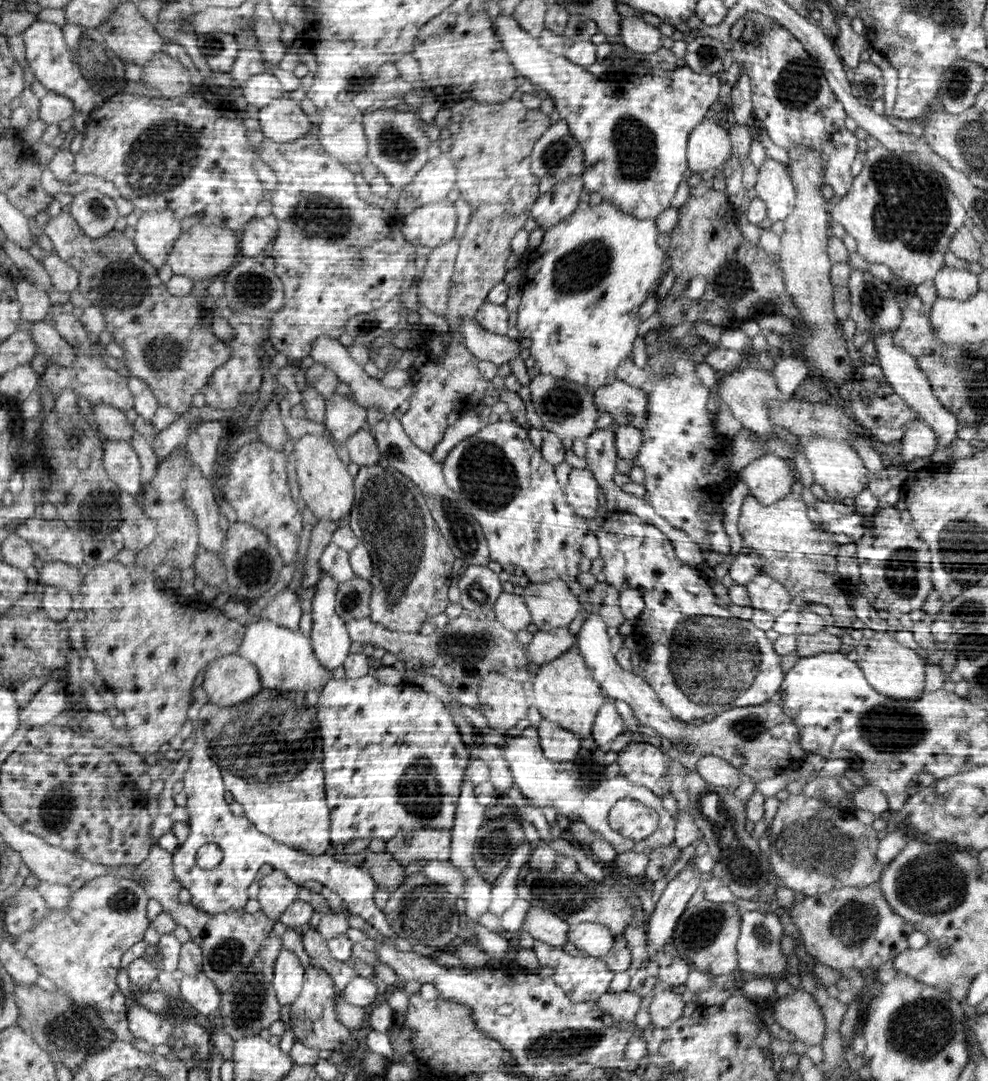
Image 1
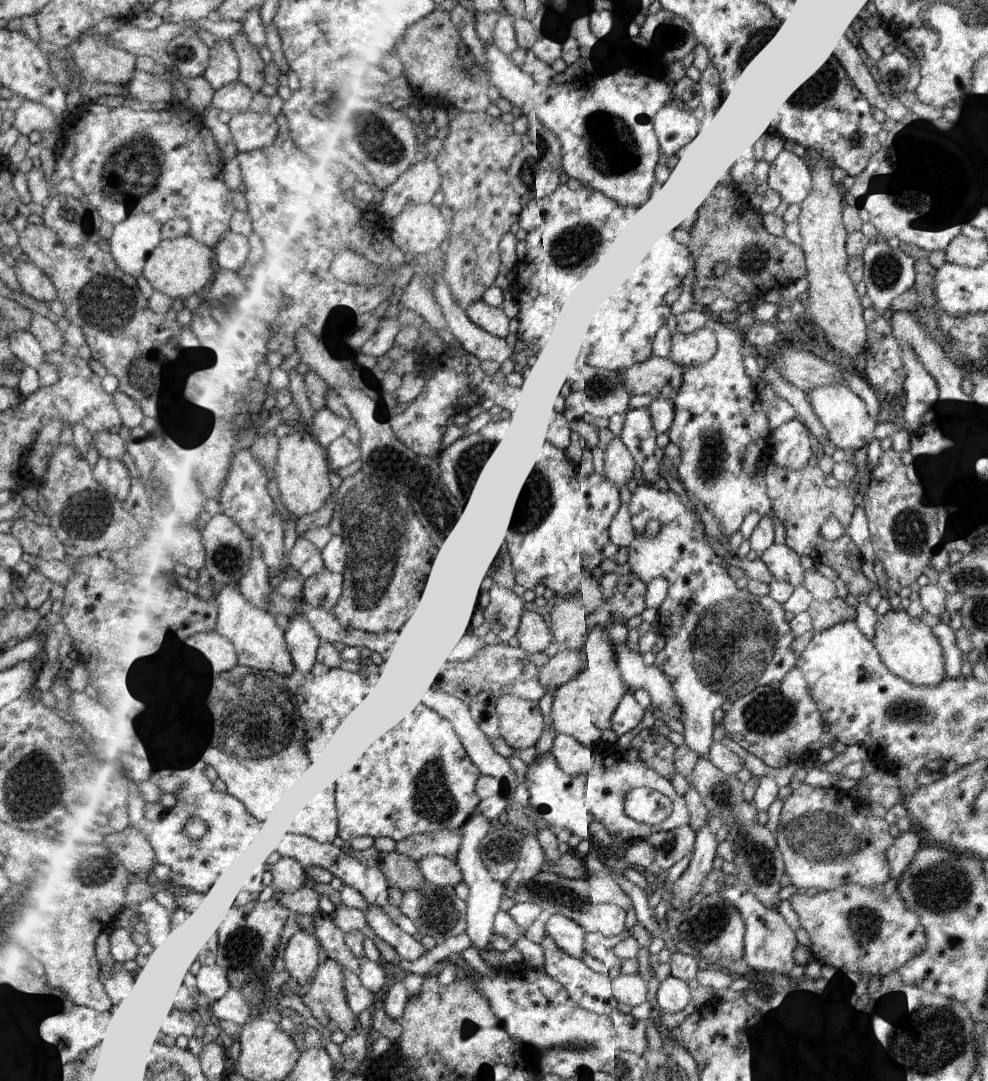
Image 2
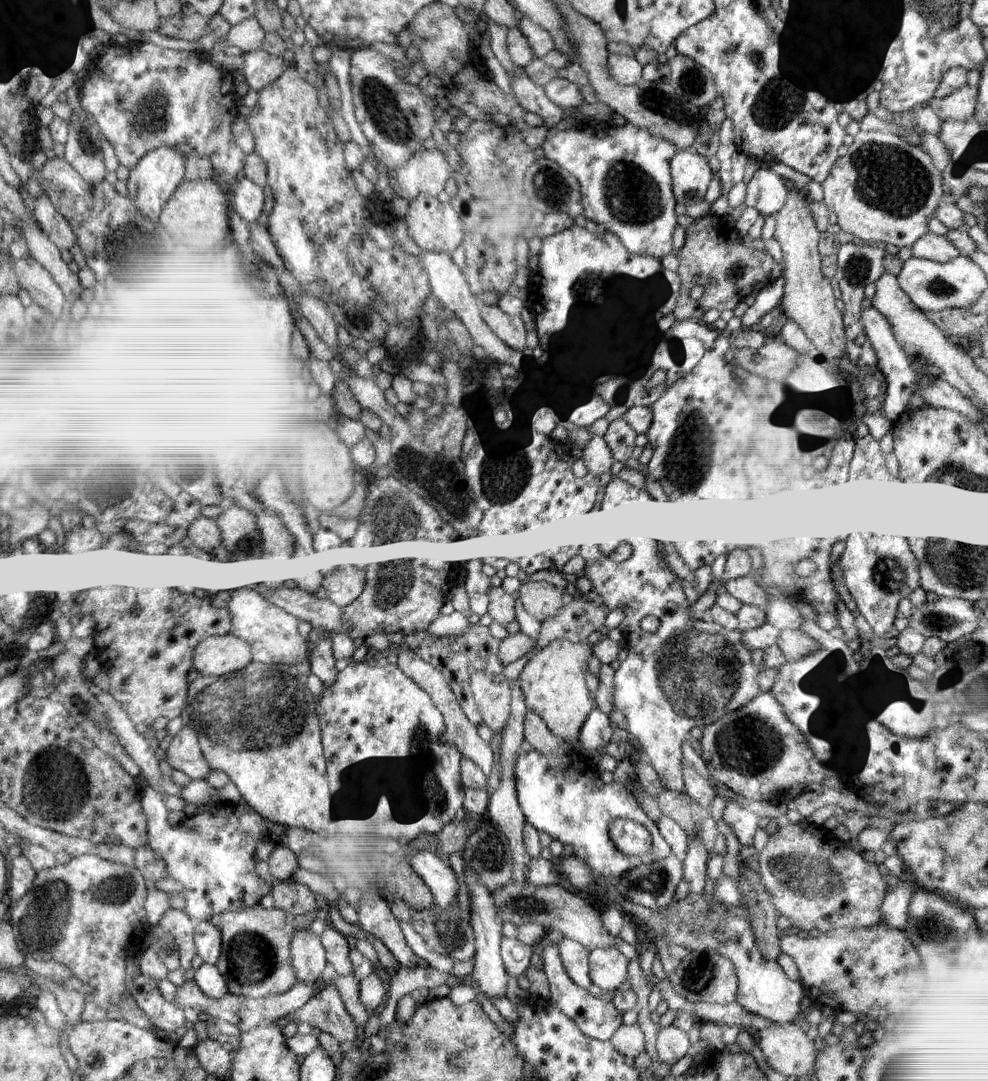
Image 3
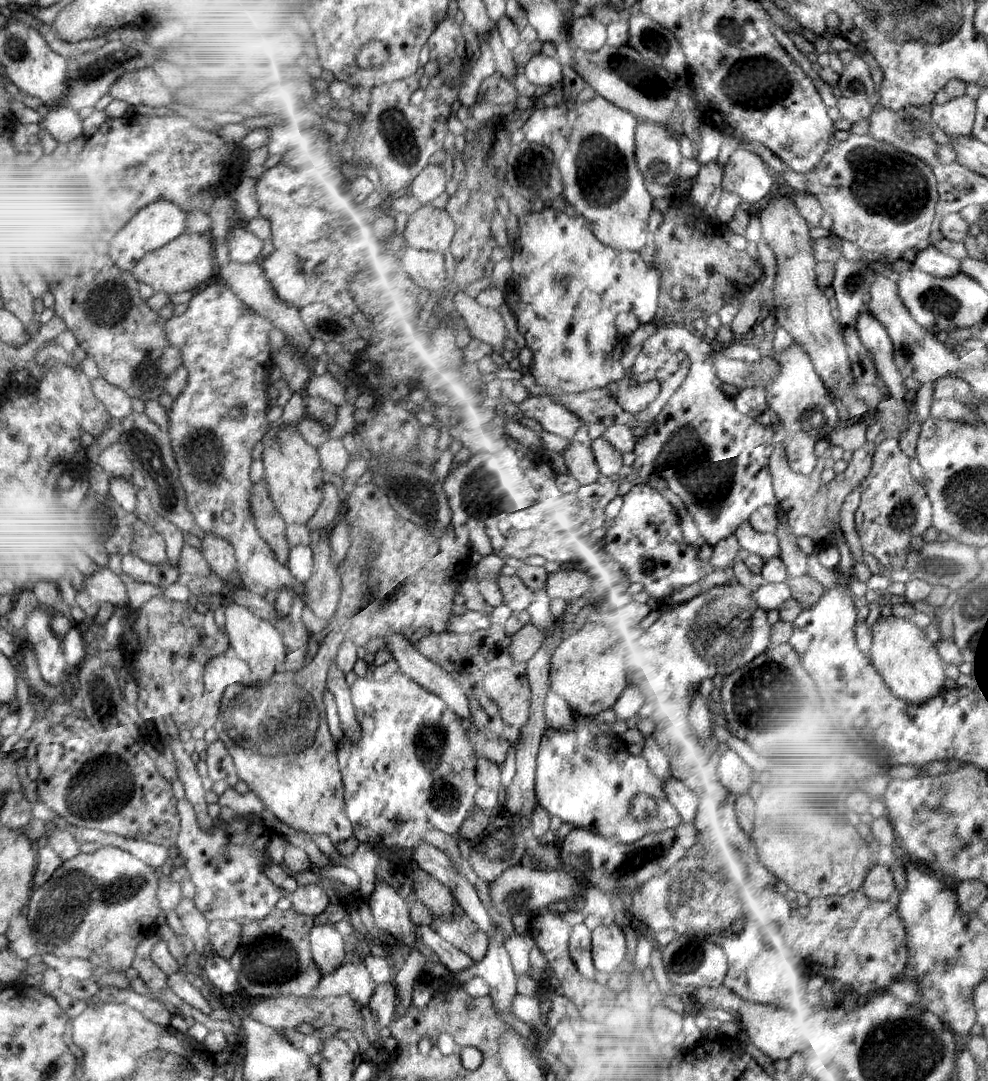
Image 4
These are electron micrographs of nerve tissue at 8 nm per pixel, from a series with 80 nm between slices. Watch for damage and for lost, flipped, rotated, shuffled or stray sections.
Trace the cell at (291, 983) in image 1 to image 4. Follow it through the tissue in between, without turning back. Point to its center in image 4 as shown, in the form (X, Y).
(328, 948)

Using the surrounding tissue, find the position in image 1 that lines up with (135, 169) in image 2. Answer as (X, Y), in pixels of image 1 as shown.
(165, 157)

